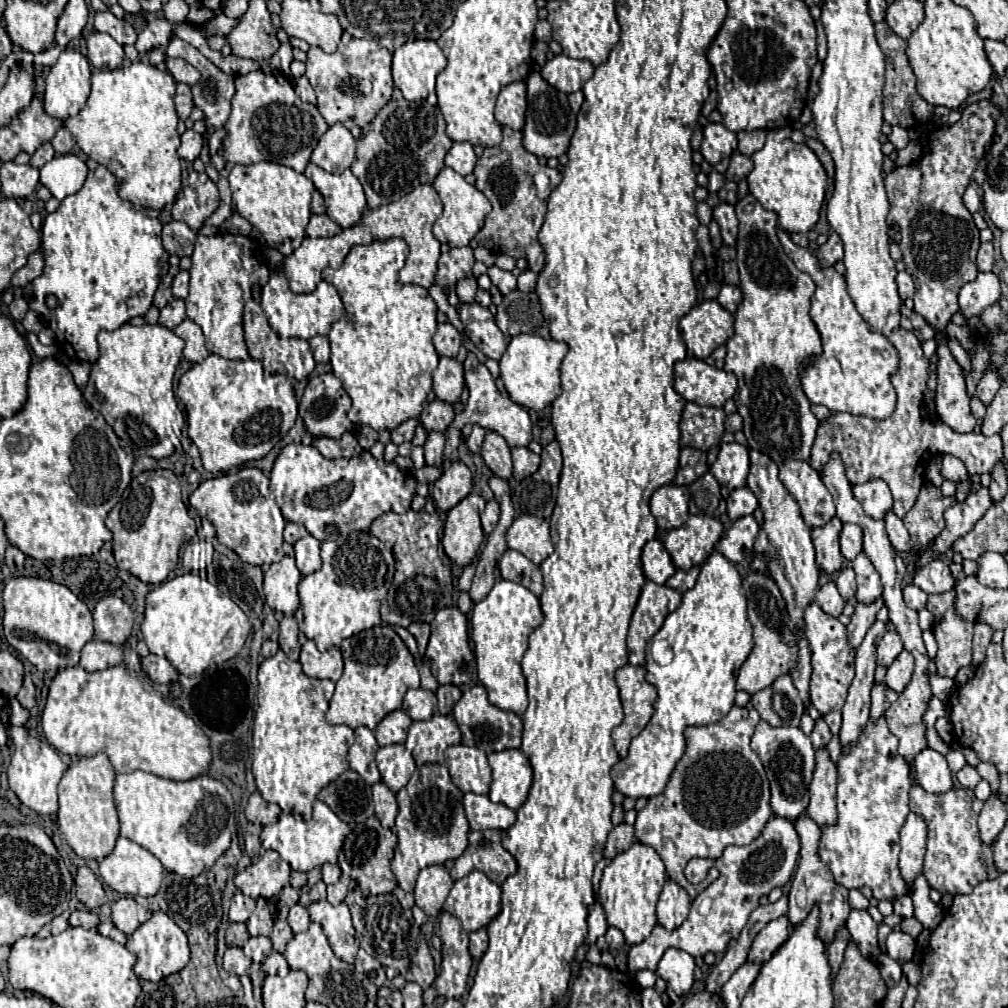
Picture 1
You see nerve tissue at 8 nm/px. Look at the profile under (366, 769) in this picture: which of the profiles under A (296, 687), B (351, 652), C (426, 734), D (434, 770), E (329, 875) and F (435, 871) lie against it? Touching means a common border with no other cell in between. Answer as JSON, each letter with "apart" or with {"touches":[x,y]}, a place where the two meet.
{"A":{"touches":[349,748]},"B":{"touches":[365,727]},"C":"apart","D":"apart","E":"apart","F":"apart"}

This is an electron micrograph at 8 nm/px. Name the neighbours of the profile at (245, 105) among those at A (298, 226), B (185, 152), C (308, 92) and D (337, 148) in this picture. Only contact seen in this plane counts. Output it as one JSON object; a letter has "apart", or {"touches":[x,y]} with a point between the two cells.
{"A":{"touches":[269,161]},"B":"apart","C":{"touches":[300,97]},"D":{"touches":[317,144]}}

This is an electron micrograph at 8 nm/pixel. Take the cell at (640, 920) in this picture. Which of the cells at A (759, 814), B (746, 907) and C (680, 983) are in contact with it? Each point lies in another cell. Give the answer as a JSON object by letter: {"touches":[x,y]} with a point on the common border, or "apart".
{"A":{"touches":[657,854]},"B":{"touches":[644,939]},"C":"apart"}

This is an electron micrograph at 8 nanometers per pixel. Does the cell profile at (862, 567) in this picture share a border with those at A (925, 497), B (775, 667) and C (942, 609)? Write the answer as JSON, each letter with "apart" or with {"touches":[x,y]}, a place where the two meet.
{"A":"apart","B":"apart","C":"apart"}

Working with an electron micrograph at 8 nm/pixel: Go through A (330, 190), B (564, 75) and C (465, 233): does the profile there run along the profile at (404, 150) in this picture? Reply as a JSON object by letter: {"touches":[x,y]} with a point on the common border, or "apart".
{"A":{"touches":[361,185]},"B":"apart","C":{"touches":[437,174]}}

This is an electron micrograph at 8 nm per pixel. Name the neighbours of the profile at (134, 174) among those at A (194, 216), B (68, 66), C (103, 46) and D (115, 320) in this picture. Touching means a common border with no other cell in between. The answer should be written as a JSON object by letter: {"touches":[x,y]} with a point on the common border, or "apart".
{"A":{"touches":[176,196]},"B":{"touches":[85,100]},"C":{"touches":[109,68]},"D":{"touches":[119,187]}}

